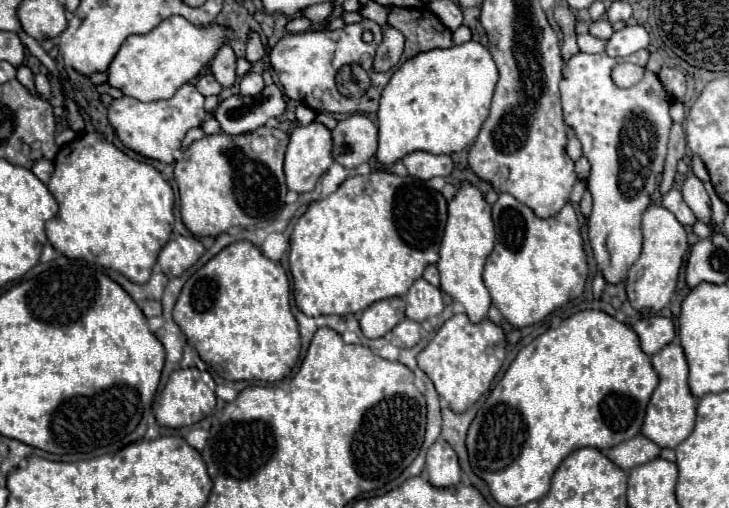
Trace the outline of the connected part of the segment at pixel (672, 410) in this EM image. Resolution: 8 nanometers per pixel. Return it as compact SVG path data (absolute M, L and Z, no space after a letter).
M678 342L664 346L664 350L652 356L652 366L658 372L660 384L648 402L640 434L652 438L652 442L656 442L660 448L676 448L680 442L684 442L684 438L688 438L696 422L696 398L688 388L688 364L682 346Z

